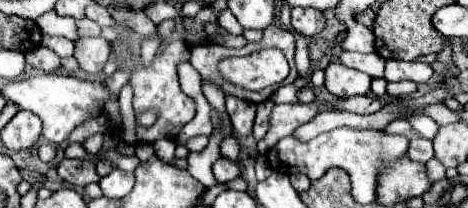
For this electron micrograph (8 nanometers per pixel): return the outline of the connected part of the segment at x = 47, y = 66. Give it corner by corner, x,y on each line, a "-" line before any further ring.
38,46
30,52
26,52
26,62
30,62
36,70
42,70
42,72
58,72
60,70
60,56
56,56
52,50
44,48
44,46

